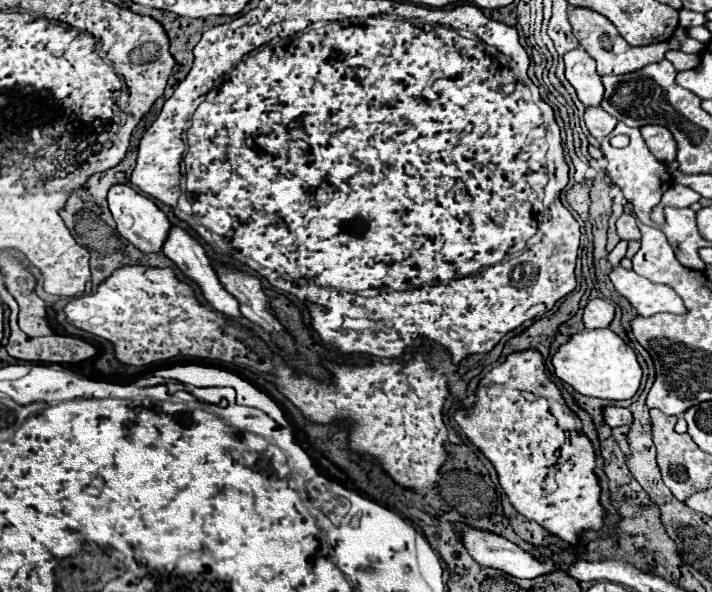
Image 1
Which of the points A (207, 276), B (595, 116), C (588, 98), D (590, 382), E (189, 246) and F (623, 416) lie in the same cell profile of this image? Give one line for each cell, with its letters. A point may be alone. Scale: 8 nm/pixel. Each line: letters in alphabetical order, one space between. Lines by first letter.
A E
B
C
D
F

